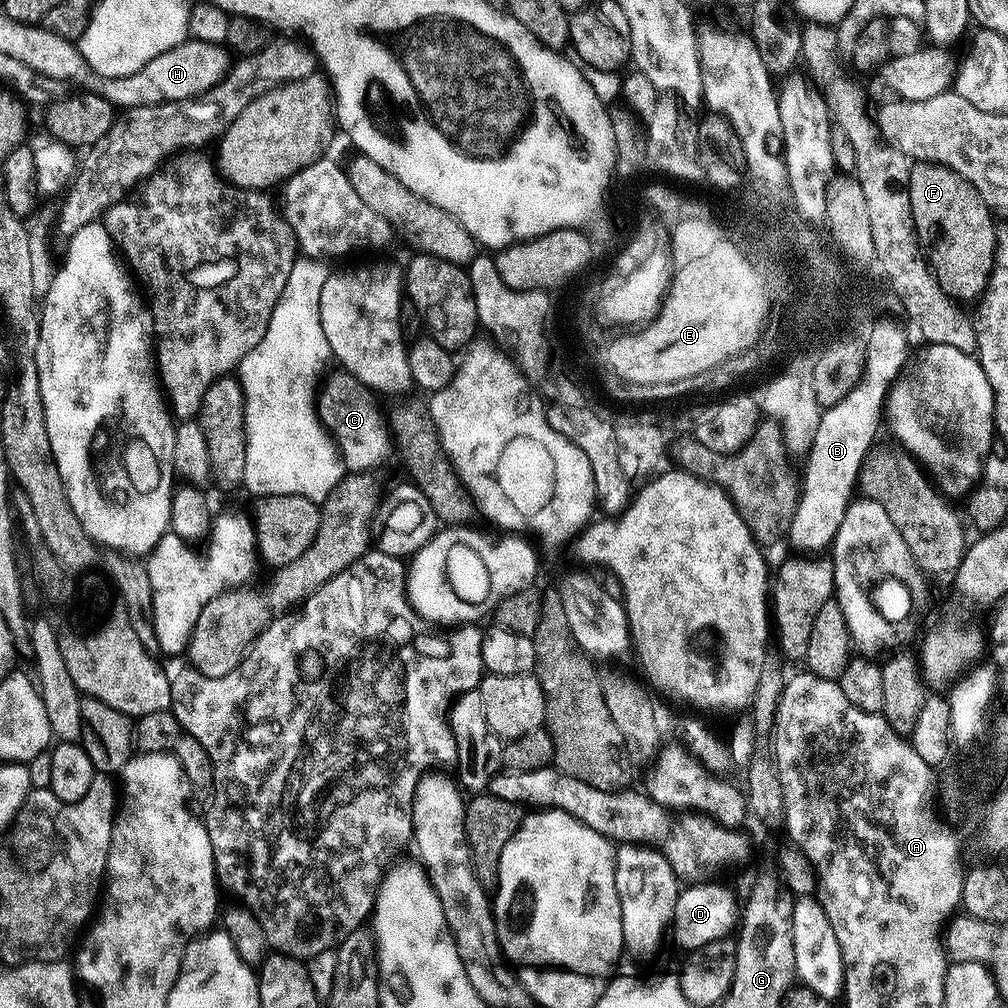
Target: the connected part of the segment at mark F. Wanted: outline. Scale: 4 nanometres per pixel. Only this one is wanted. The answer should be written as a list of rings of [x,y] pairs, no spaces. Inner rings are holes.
[[[931,162],[913,163],[910,170],[910,210],[916,227],[916,239],[921,249],[927,250],[926,259],[945,295],[956,302],[962,300],[979,301],[988,288],[992,268],[995,266],[998,227],[992,221],[993,209],[988,208],[980,197],[981,189],[968,184],[957,172],[942,164]]]

